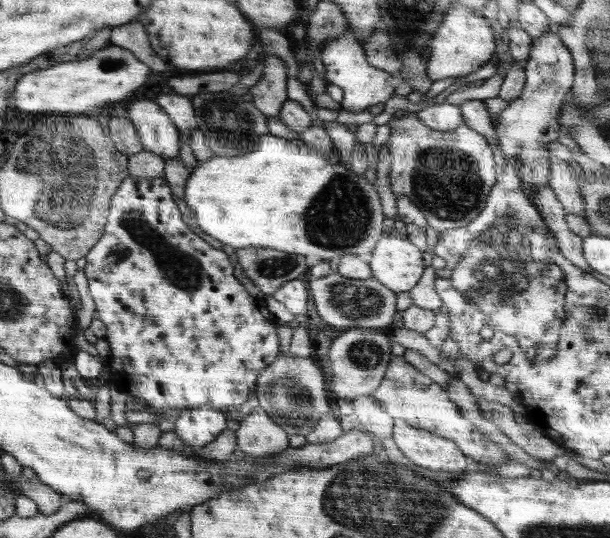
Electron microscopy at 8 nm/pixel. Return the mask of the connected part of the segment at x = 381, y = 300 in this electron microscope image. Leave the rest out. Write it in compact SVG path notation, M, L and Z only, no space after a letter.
M333 272L321 279L311 280L307 285L319 318L335 328L381 330L392 323L397 311L396 294L374 278L349 279Z

